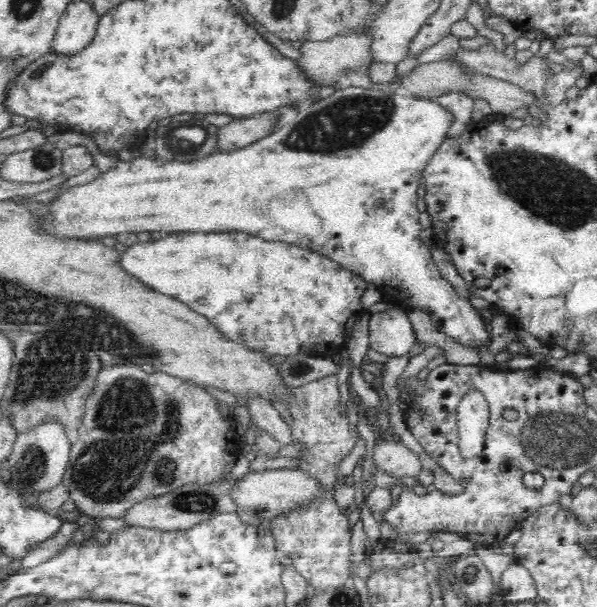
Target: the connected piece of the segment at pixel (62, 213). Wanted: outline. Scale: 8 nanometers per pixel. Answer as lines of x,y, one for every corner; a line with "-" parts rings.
344,85
339,91
335,91
331,96
314,102
309,107
301,107
297,110
298,114
289,120
287,124
283,124
276,132
269,136
263,137
261,140
256,140
254,143
248,144
243,148
234,148
226,151
215,151
207,158
181,162
179,160
162,160
158,157
148,157
141,154
139,157
129,160
128,162
120,161
114,167
108,168
105,172
100,172
99,176
92,182
87,184
77,184
71,186
65,192
61,192
59,196
55,196
53,200
47,203
47,214
45,216
35,216
38,222
39,231
43,235
50,236
57,240
88,240
97,241
105,236
117,236
123,232
152,232
154,235
182,234
194,232
247,232
250,235
262,237
270,241
283,241
286,243
295,243
302,245
305,248
322,253
325,256
331,257
344,268
361,275
370,286
378,288
381,286
385,294
395,294
399,296
399,292
407,292
407,307
406,312
409,312
415,307
425,309
429,313
433,313
435,321
443,327
443,331
447,335
457,339
458,347
473,348
479,350
482,346
489,346
492,334
486,327
478,310
471,306
467,300
463,300
456,295
452,289
451,283
447,282
435,266
432,260
430,249
422,243
421,226
419,225
419,210
417,210
417,186
423,177
423,170
427,168
431,158
435,156
437,148
447,140
450,128
458,118
455,117
451,109
443,107
442,104
436,103
434,100
419,98
415,96
401,96
399,94
388,94
375,89
365,89
362,87

